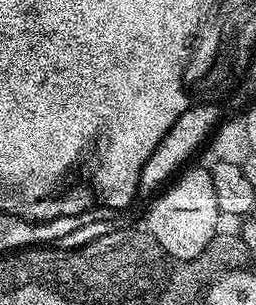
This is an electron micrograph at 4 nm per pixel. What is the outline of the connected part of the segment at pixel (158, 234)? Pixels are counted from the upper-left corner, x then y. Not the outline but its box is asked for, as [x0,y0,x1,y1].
[147,166,222,260]

